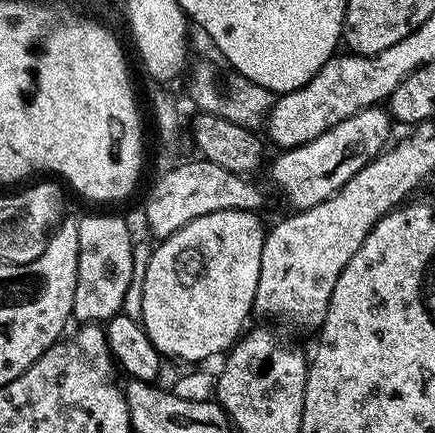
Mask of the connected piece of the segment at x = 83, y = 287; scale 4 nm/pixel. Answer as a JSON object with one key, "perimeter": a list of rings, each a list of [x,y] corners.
{"perimeter":[[[90,214],[87,218],[77,219],[78,235],[78,275],[74,293],[73,317],[82,324],[105,324],[120,313],[124,296],[133,282],[133,248],[135,236],[130,235],[130,226],[122,218],[113,218],[110,214]]]}

